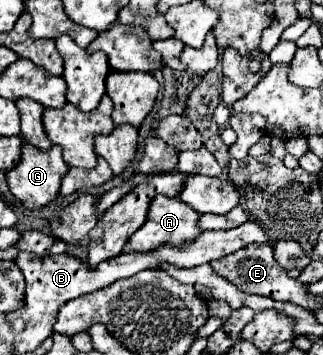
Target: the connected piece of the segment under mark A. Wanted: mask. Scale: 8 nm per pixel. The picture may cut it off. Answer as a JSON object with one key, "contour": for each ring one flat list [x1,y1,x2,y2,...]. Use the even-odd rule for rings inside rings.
{"contour":[[156,196,150,204,148,218,146,218,144,226,140,226,130,236,130,248,134,252,152,252,164,244,170,244,174,248,182,248,186,242,194,242,198,238,198,234,202,232,198,226,198,218,200,218,200,214,196,210,192,210,188,204,184,204,180,200,166,198,166,196]]}

